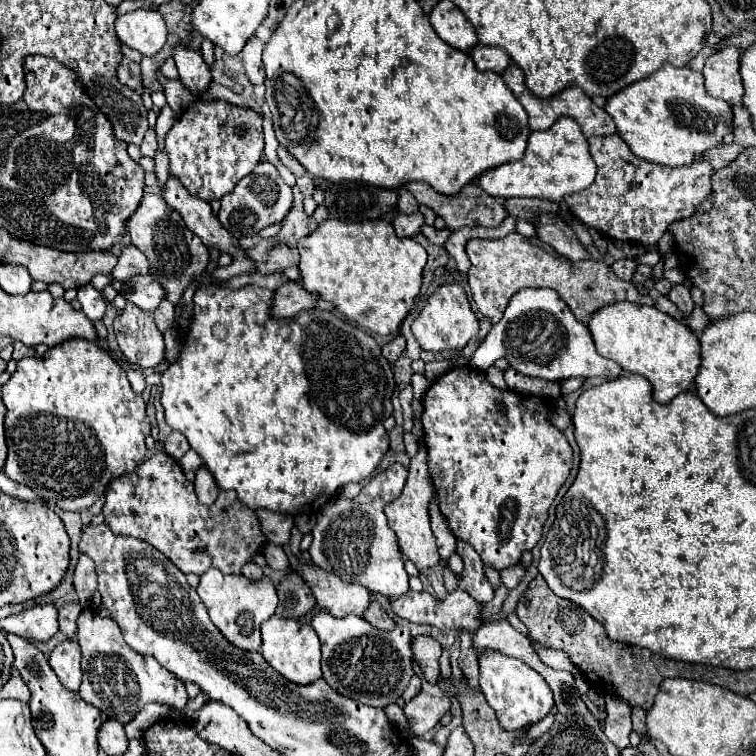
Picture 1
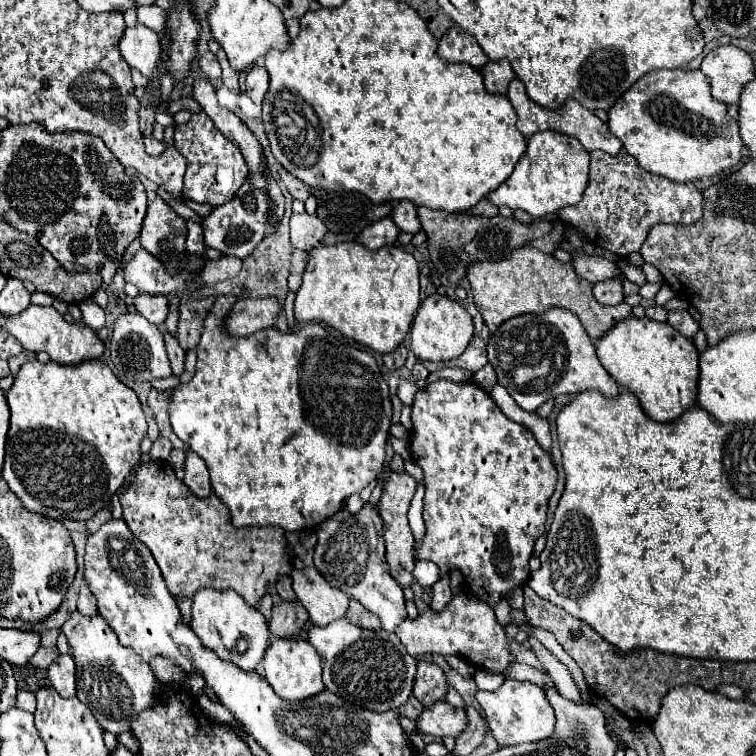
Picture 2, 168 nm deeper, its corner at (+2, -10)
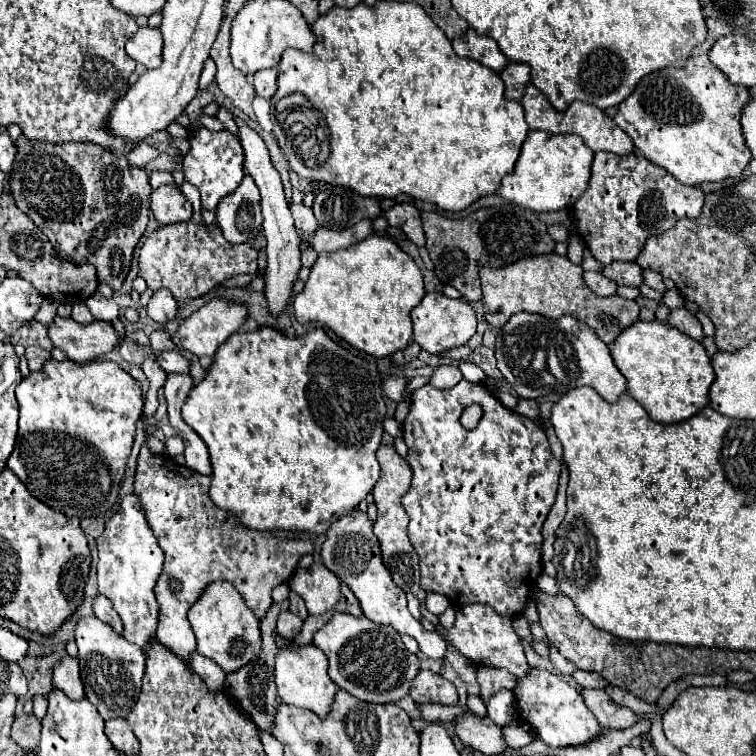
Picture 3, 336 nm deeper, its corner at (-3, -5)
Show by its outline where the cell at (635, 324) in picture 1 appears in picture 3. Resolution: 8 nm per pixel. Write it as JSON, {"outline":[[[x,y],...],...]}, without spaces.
{"outline":[[[637,320],[615,338],[611,358],[627,380],[627,392],[655,422],[675,424],[691,418],[709,404],[707,394],[715,378],[711,360],[701,342],[679,332],[675,326],[669,326],[667,320]]]}

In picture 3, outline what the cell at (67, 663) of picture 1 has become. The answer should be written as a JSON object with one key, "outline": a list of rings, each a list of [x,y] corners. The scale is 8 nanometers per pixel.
{"outline":[[[63,656],[53,668],[53,686],[65,692],[71,700],[81,700],[85,696],[83,682],[79,676],[79,660]]]}

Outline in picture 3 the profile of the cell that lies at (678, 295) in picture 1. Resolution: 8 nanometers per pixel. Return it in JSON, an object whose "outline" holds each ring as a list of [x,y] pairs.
{"outline":[[[675,308],[669,312],[669,324],[673,324],[677,330],[685,332],[687,336],[691,336],[693,340],[701,340],[705,334],[703,334],[703,328],[699,324],[699,320],[695,318],[695,314],[691,314],[687,308]]]}

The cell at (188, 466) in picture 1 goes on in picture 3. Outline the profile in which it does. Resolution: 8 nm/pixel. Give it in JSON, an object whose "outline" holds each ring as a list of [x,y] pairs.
{"outline":[[[179,436],[167,438],[167,440],[165,440],[165,448],[167,448],[167,452],[169,452],[171,458],[173,458],[173,456],[179,456],[179,454],[183,454],[183,440],[181,440]]]}

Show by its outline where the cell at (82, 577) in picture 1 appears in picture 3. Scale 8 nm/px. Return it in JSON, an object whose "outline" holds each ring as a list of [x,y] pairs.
{"outline":[[[97,594],[97,596],[95,596],[95,600],[93,600],[93,614],[95,614],[99,620],[107,622],[117,634],[121,634],[121,630],[123,630],[121,618],[119,618],[117,612],[113,610],[109,598],[105,598],[103,594]]]}

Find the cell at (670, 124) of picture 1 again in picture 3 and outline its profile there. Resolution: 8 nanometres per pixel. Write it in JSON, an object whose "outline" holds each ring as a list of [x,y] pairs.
{"outline":[[[691,56],[683,68],[657,70],[635,86],[635,90],[619,104],[615,122],[623,128],[635,148],[653,164],[665,168],[683,184],[699,186],[703,182],[719,182],[725,178],[739,178],[751,160],[751,152],[741,134],[741,110],[749,102],[749,90],[733,86],[707,56]]]}

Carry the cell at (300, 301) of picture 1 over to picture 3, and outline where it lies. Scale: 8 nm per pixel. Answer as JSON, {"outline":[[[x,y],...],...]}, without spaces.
{"outline":[[[213,298],[203,308],[193,312],[189,318],[183,320],[179,330],[173,334],[173,342],[197,356],[215,356],[217,348],[235,334],[247,322],[247,308],[241,302],[227,300],[227,298]]]}

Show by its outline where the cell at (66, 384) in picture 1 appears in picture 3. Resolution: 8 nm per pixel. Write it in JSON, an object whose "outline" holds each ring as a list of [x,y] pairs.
{"outline":[[[47,360],[41,370],[31,372],[15,390],[19,402],[19,434],[13,454],[7,460],[9,470],[27,486],[27,490],[65,516],[105,516],[117,502],[117,492],[125,476],[127,458],[135,440],[135,424],[143,412],[141,386],[125,370],[109,360],[77,364],[71,360]]]}

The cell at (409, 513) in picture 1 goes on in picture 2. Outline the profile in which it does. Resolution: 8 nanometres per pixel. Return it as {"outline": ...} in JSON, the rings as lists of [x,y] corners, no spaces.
{"outline":[[[384,465],[382,473],[378,475],[378,479],[382,481],[382,497],[380,497],[380,503],[378,503],[378,513],[384,521],[384,543],[386,543],[386,563],[390,567],[390,575],[398,581],[400,587],[410,587],[414,583],[414,565],[416,565],[416,559],[414,559],[414,549],[412,549],[412,541],[414,541],[414,535],[410,531],[410,525],[408,525],[408,507],[410,507],[410,501],[414,497],[414,491],[416,491],[416,481],[408,475],[408,473],[394,473],[390,469],[390,465]]]}

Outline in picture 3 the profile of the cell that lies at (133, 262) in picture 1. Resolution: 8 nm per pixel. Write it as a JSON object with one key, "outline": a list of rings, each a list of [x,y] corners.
{"outline":[[[193,220],[155,230],[149,234],[139,252],[139,276],[145,278],[153,292],[159,288],[169,288],[179,302],[207,294],[213,286],[225,282],[233,274],[255,272],[257,250],[251,244],[229,244],[221,236],[219,226],[195,224]]]}

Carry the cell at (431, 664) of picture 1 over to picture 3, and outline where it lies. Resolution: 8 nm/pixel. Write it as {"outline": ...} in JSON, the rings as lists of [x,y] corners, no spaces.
{"outline":[[[421,670],[421,674],[413,680],[409,694],[419,704],[425,704],[425,702],[457,704],[455,686],[449,680],[445,680],[441,674],[435,674],[429,670]]]}

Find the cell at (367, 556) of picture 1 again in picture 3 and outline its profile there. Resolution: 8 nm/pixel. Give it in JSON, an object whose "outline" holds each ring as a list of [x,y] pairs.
{"outline":[[[353,510],[351,514],[339,518],[327,532],[325,532],[327,540],[321,548],[321,558],[323,564],[341,580],[345,582],[353,594],[357,596],[363,614],[379,624],[389,624],[393,626],[399,634],[409,634],[419,642],[419,650],[429,656],[429,658],[445,658],[447,652],[447,644],[443,642],[443,638],[439,638],[435,632],[427,632],[423,630],[421,622],[415,620],[411,616],[411,612],[407,610],[407,600],[405,600],[405,592],[393,582],[389,570],[383,564],[381,558],[381,548],[377,542],[377,536],[373,534],[373,520],[361,512],[361,510]]]}

